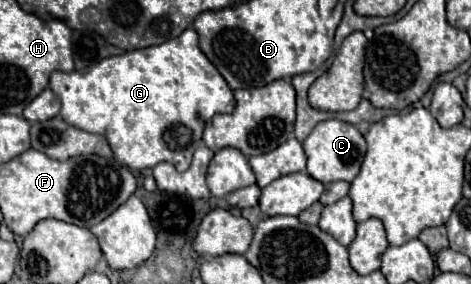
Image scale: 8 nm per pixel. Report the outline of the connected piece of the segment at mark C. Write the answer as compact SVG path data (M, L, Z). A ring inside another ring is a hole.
M328 119L318 123L302 145L308 157L308 167L306 167L308 175L314 177L316 181L322 181L324 185L332 181L354 181L366 155L366 141L362 133L354 125L338 119Z

